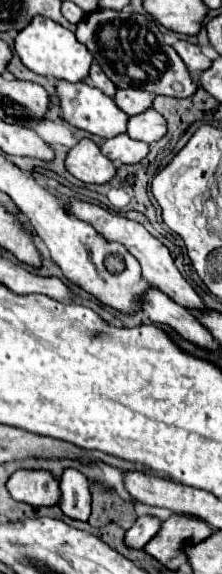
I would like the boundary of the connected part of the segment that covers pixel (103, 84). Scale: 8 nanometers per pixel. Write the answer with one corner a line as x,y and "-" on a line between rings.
94,61
92,63
92,67
90,67
90,75
88,75
88,81
94,85
94,87
98,87
102,93
106,93
108,97
112,97
114,93
116,93
116,87
114,87
114,83
104,75
104,71
100,69
100,65

